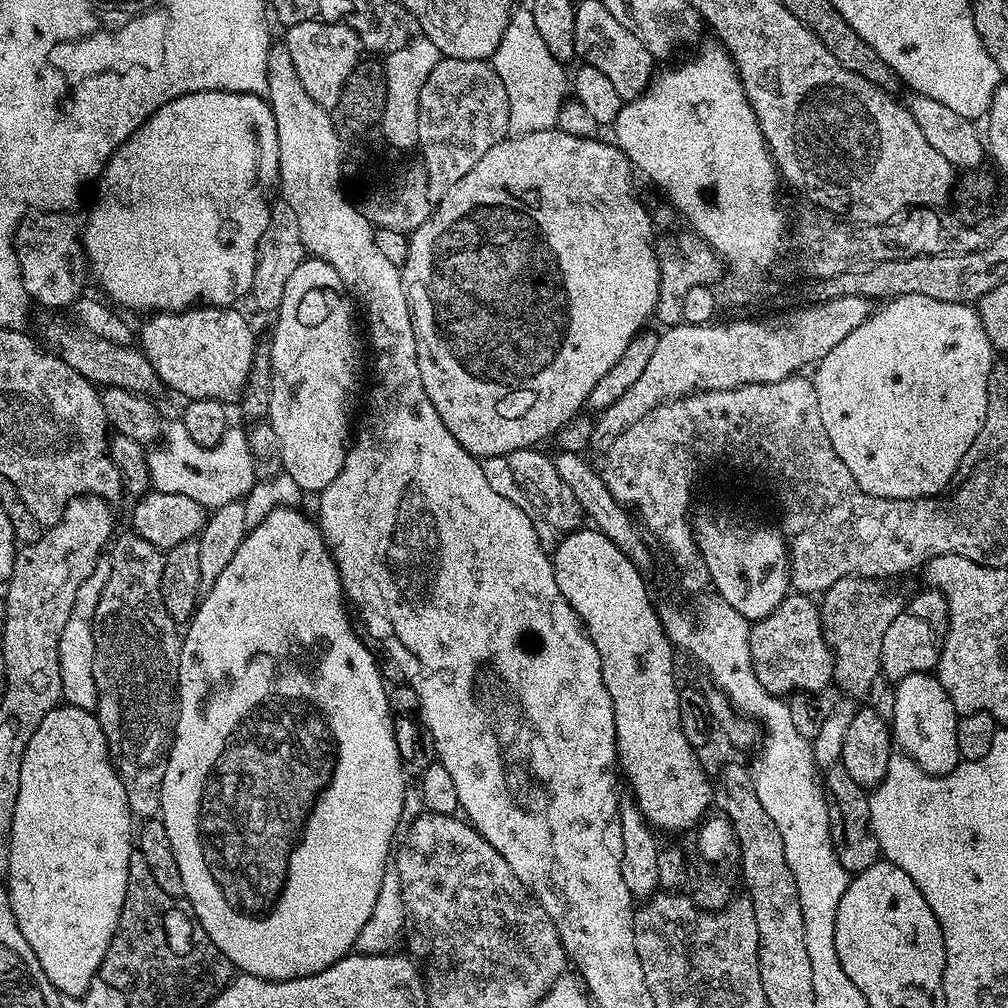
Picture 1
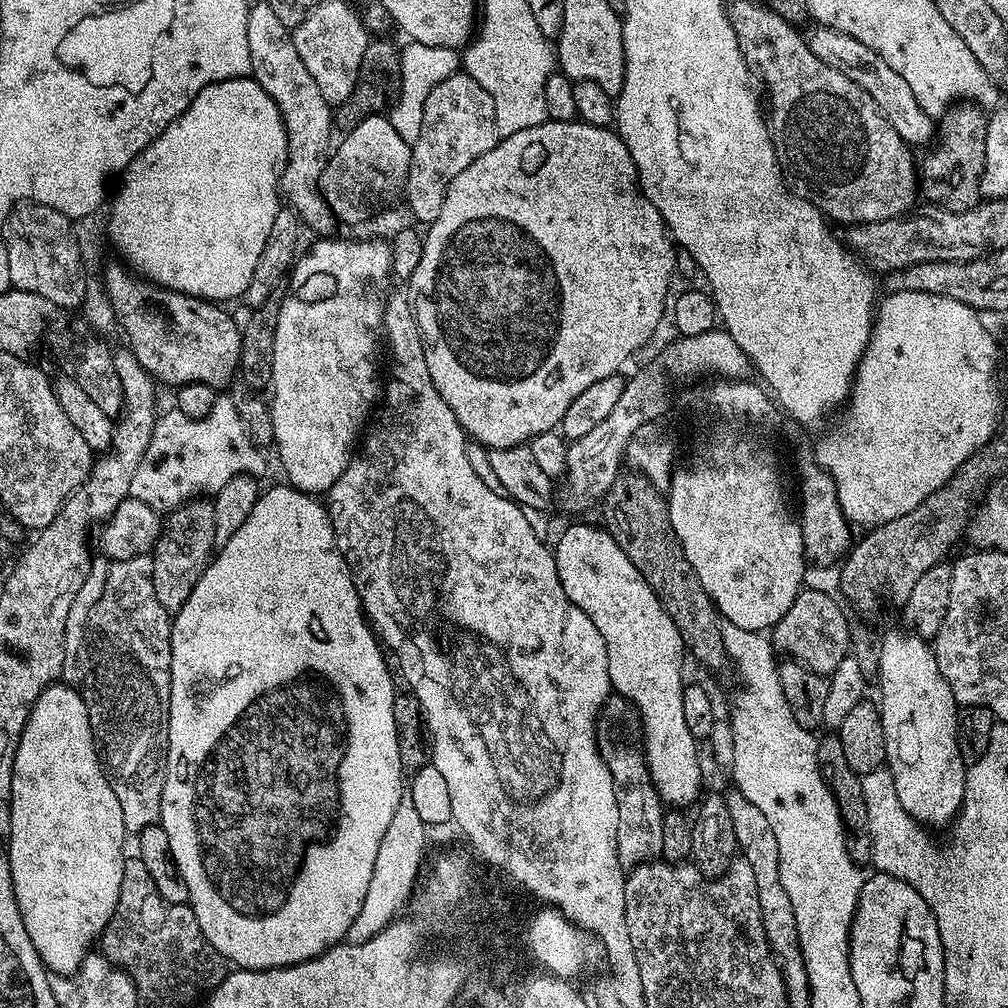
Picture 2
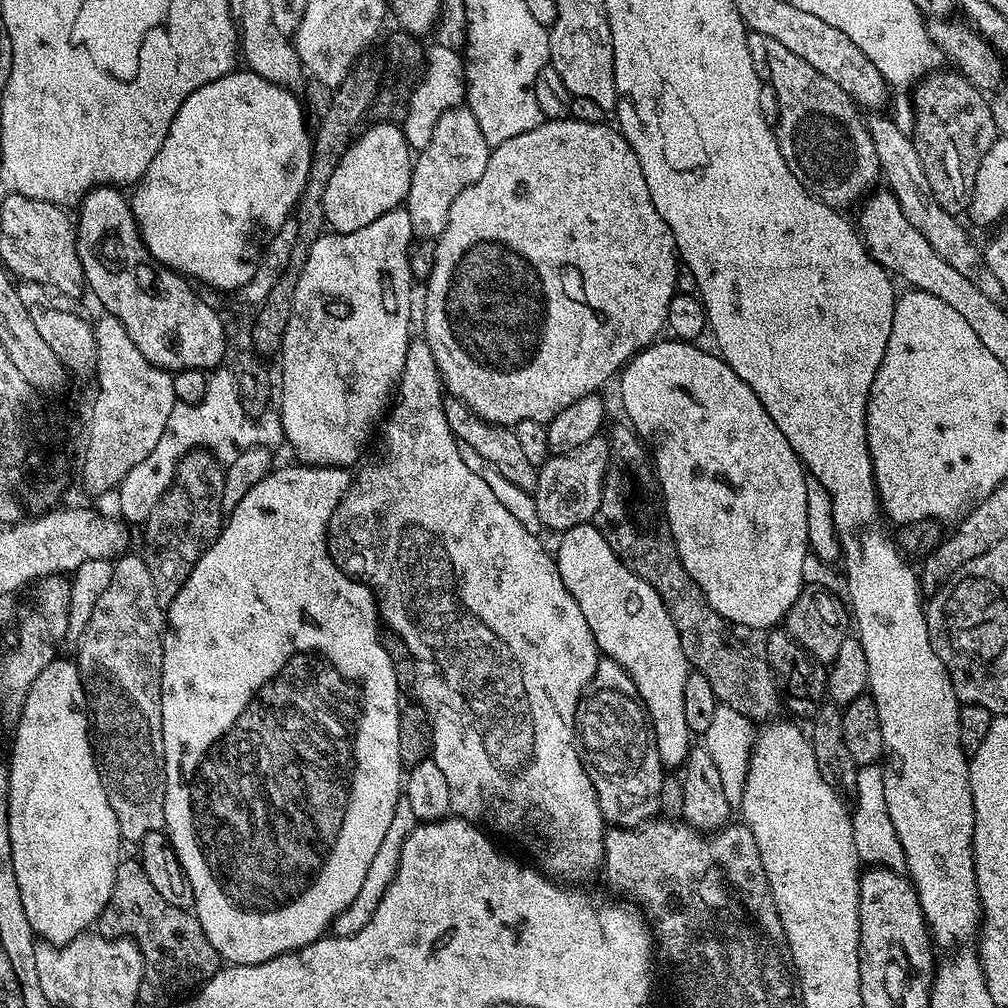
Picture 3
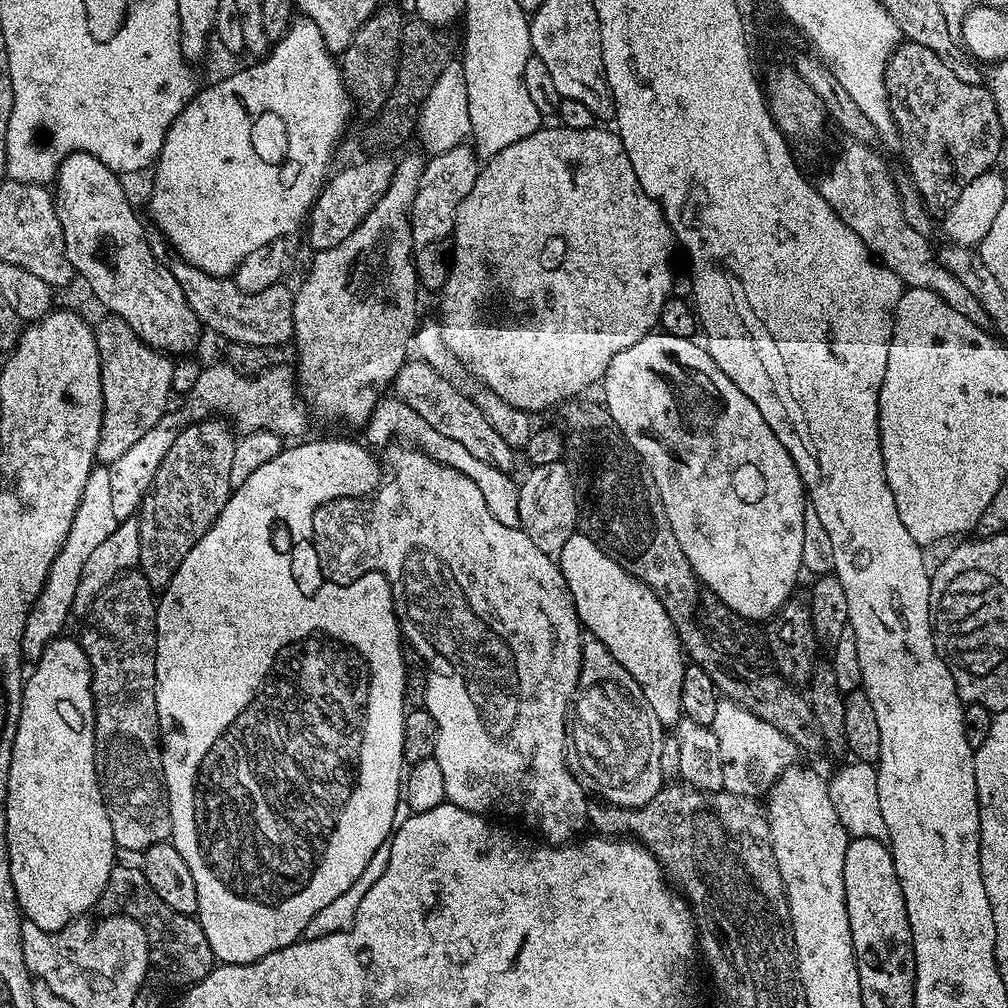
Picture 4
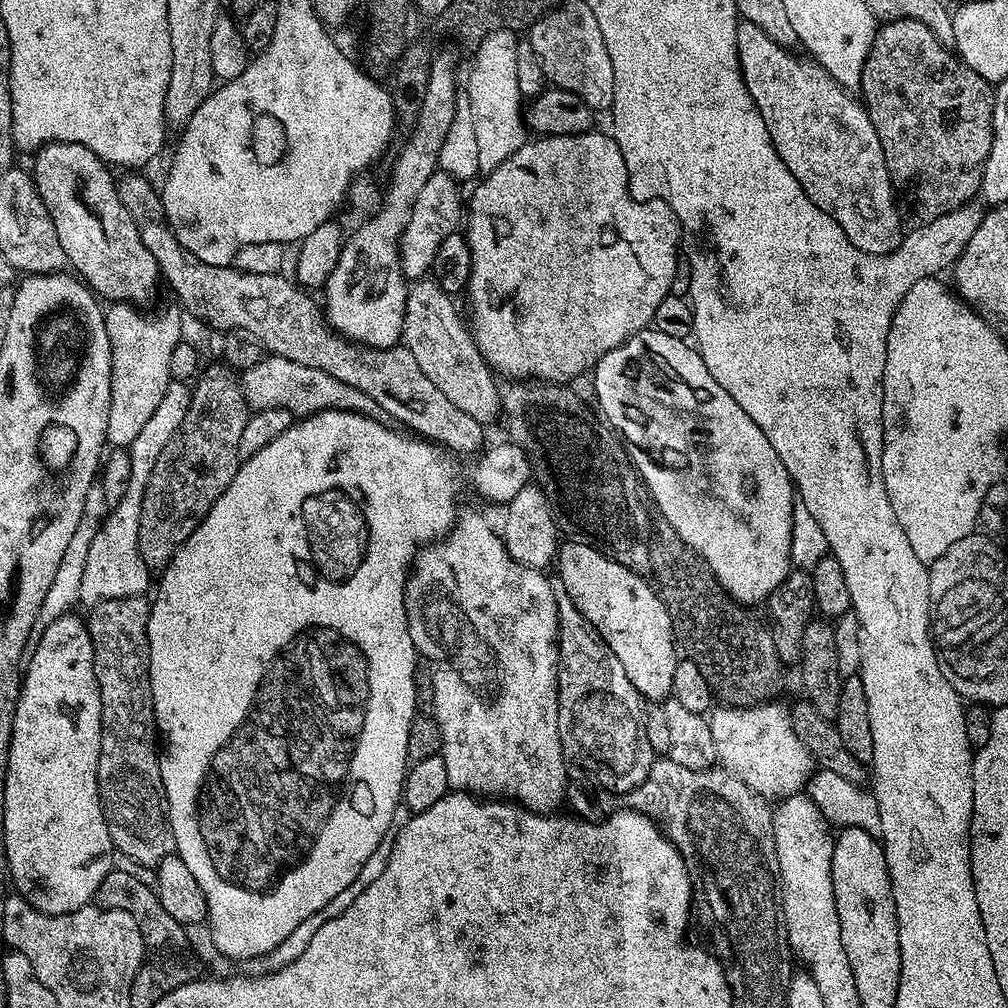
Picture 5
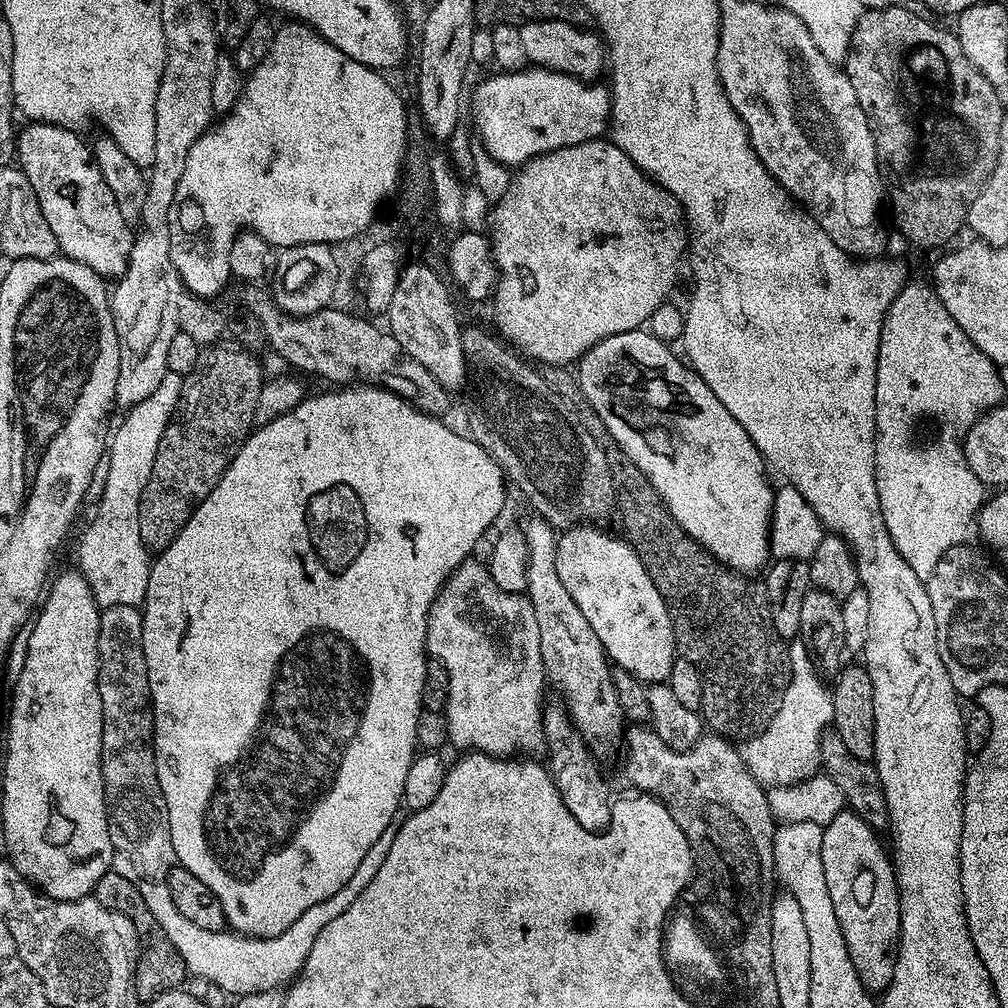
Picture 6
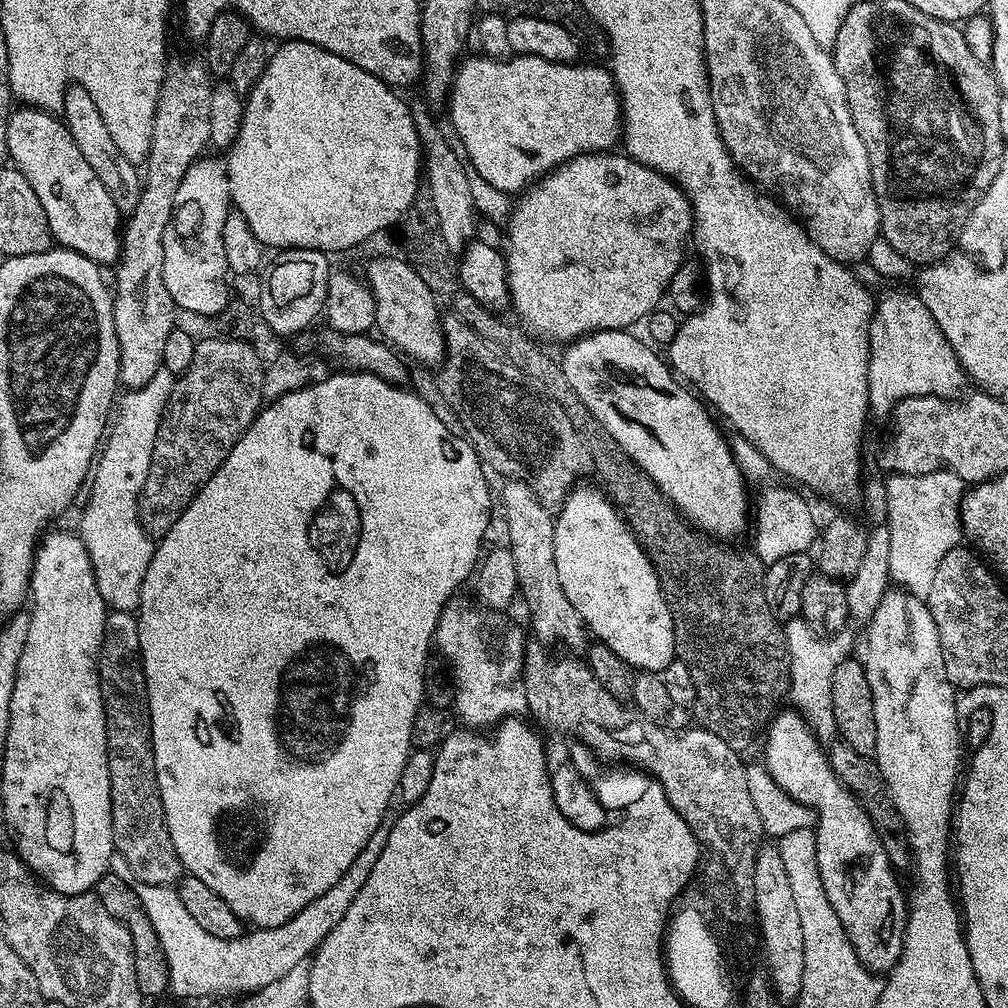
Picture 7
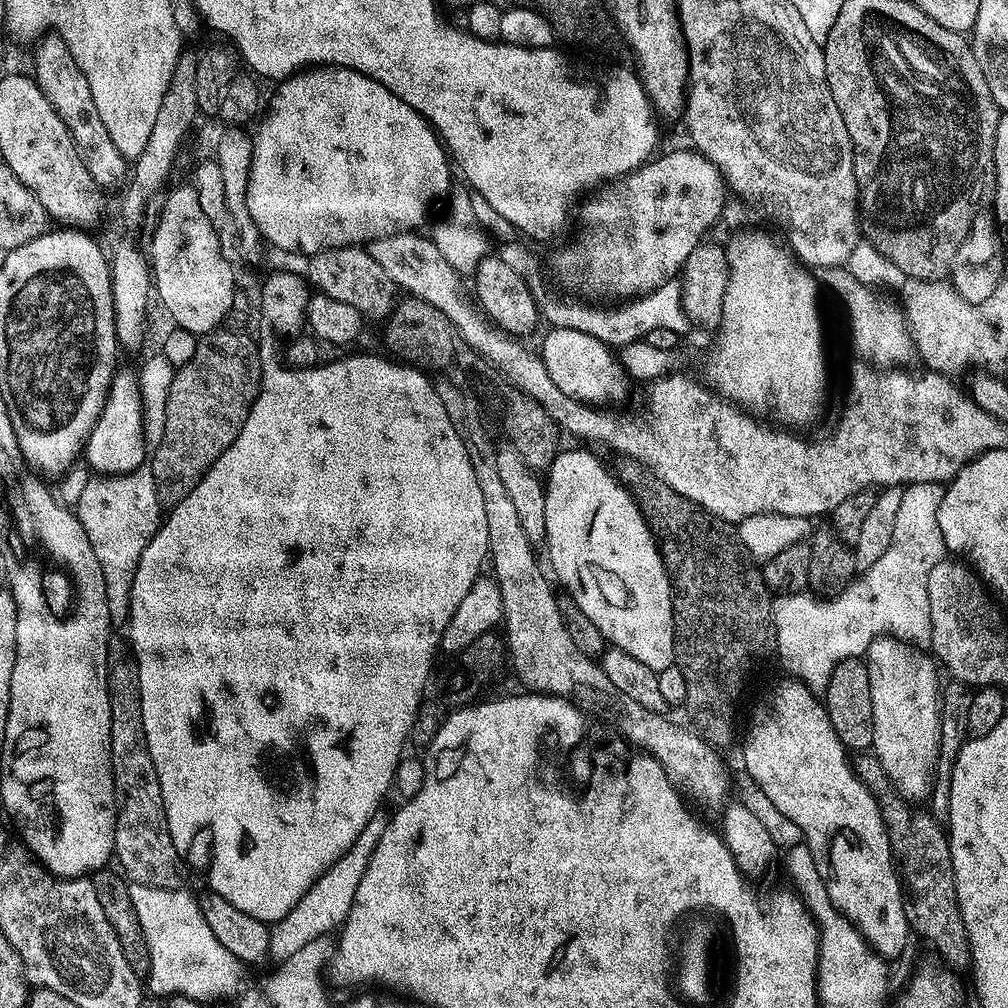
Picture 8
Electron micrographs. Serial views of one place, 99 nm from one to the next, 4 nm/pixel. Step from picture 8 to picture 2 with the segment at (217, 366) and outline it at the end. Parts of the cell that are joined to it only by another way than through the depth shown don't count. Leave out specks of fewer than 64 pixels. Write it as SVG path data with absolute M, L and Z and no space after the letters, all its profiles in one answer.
M197 498L172 509L167 513L158 542L152 548L151 555L155 557L154 594L158 594L158 602L162 602L162 606L170 614L182 610L186 598L190 598L190 590L194 590L198 578L202 578L205 558L211 557L217 547L212 503L211 499Z

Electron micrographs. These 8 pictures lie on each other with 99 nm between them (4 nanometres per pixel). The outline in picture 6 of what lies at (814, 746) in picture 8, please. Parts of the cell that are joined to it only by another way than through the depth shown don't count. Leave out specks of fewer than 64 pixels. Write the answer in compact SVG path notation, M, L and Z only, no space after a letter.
M845 810L835 816L832 821L823 825L824 837L822 838L822 870L826 874L826 890L830 890L830 902L834 902L834 914L838 918L838 926L842 926L842 938L846 938L846 950L850 954L850 962L854 962L854 970L867 992L883 994L890 986L894 978L894 966L898 958L898 946L900 945L900 892L896 888L896 870L892 867L889 853L880 845L877 829L871 828L862 817L857 816L851 810Z

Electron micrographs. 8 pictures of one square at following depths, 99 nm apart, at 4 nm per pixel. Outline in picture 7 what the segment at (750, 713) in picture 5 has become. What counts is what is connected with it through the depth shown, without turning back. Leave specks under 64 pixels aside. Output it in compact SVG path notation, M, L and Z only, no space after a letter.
M793 618L783 625L788 661L790 662L790 696L795 711L816 733L821 741L828 742L837 735L832 705L832 679L838 662L849 659L852 648L852 636L848 630L840 630L829 640L819 640L812 631L813 625L803 618Z

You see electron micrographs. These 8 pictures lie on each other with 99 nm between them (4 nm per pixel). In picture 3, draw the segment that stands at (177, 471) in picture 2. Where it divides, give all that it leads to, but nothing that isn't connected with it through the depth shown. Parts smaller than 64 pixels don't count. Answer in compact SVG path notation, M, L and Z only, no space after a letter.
M221 366L209 375L202 402L177 402L174 410L170 410L170 418L166 418L166 430L162 430L162 439L158 446L154 446L149 456L142 458L142 462L138 462L138 466L134 466L134 470L130 470L126 478L122 478L119 487L121 517L129 525L143 525L150 510L158 506L162 494L166 494L166 490L172 485L172 479L176 476L176 465L188 452L207 450L221 464L227 466L234 462L238 450L252 447L277 450L280 447L283 449L285 444L279 411L265 410L255 418L249 416L240 400L231 367Z

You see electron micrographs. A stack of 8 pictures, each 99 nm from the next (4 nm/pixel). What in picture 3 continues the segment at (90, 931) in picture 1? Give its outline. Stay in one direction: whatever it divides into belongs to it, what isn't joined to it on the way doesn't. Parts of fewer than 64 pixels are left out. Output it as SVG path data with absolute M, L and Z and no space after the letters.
M57 658L34 678L34 686L30 686L30 694L26 694L26 702L20 711L20 719L14 725L16 737L12 740L12 761L6 764L8 769L8 829L10 830L10 850L14 862L14 878L18 878L18 890L22 894L22 910L26 910L26 922L30 922L33 933L40 940L51 944L69 944L74 938L85 935L100 919L106 902L110 902L114 890L114 874L120 864L122 853L120 844L122 837L118 830L118 818L114 818L114 810L110 806L110 798L104 789L100 777L100 769L94 751L94 740L90 735L90 717L84 703L84 687L80 672L76 668L75 659Z

